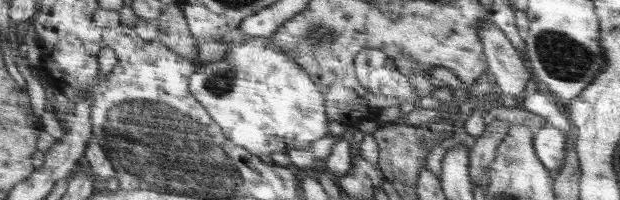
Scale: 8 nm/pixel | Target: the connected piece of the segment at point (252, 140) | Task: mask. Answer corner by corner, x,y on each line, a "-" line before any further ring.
270,35
230,45
222,60
197,63
199,72
190,76
191,92
236,145
257,156
270,155
309,148
309,142
329,135
324,93

